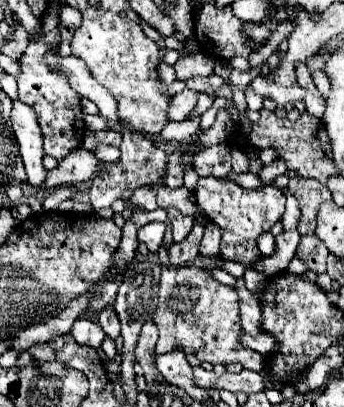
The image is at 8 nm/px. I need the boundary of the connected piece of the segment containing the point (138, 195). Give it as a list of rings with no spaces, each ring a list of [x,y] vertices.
[[[141,186],[133,192],[129,202],[135,202],[143,210],[155,210],[157,208],[157,192],[155,186]]]

